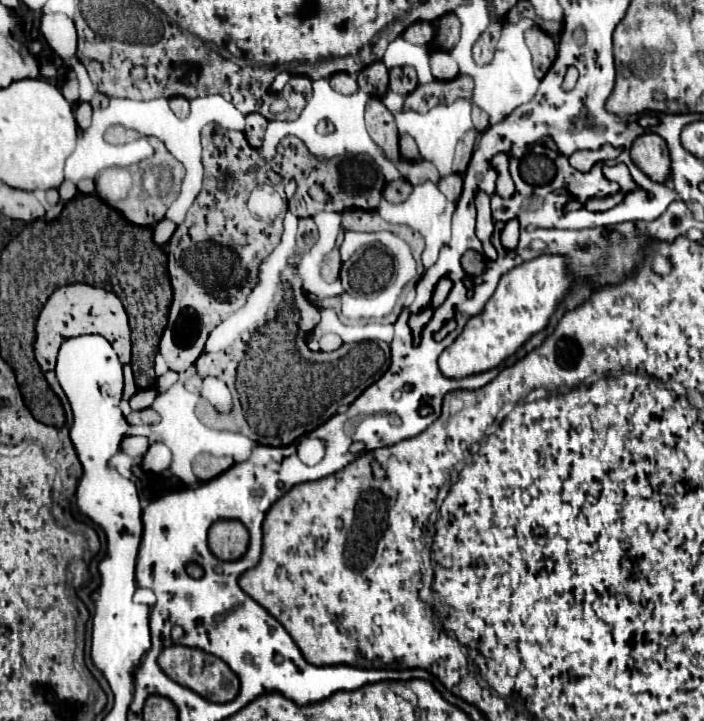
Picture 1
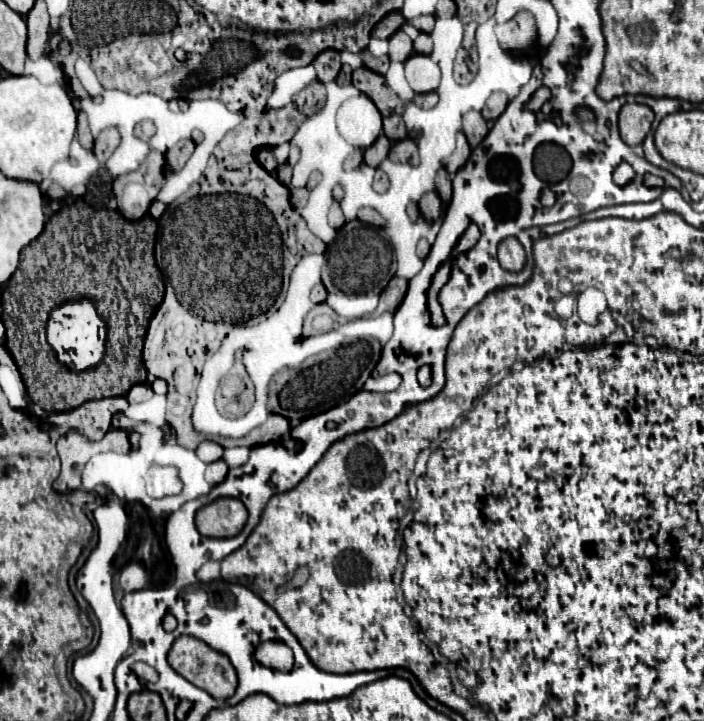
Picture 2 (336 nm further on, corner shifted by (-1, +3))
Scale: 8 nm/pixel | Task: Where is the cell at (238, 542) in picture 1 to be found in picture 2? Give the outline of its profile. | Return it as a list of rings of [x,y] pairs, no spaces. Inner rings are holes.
[[[218,498],[196,514],[196,528],[202,536],[234,538],[240,534],[248,518],[246,506],[236,498]]]

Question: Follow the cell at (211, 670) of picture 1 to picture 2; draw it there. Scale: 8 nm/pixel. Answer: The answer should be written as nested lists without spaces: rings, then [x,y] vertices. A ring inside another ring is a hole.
[[[178,636],[168,652],[168,664],[180,674],[184,676],[188,682],[192,682],[194,686],[206,690],[210,696],[214,696],[216,700],[228,700],[234,690],[236,690],[236,670],[230,662],[230,658],[222,652],[212,650],[208,644],[204,644],[198,638],[192,636]]]

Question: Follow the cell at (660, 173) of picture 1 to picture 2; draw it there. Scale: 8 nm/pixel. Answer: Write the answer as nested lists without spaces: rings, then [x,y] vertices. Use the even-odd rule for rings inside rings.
[[[636,102],[624,104],[620,110],[620,118],[618,118],[622,140],[628,146],[642,144],[646,134],[652,128],[652,122],[654,122],[654,112],[648,106],[636,104]]]

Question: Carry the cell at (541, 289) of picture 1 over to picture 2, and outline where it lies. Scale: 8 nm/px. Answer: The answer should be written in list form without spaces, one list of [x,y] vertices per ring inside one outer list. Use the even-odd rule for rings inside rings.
[[[508,238],[498,246],[500,266],[508,272],[520,272],[526,264],[526,252],[516,238]]]

